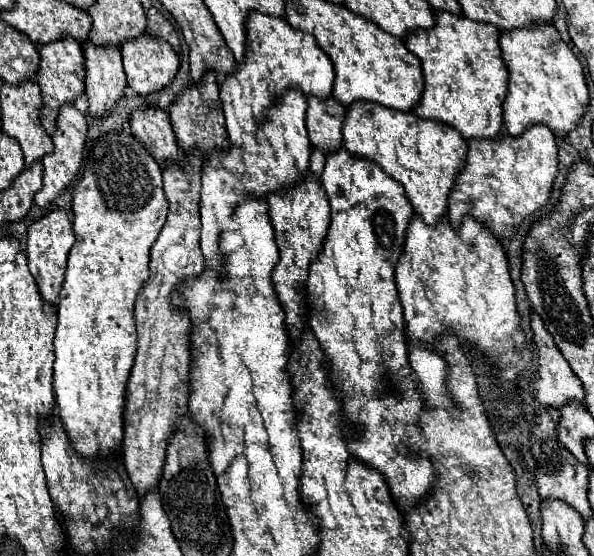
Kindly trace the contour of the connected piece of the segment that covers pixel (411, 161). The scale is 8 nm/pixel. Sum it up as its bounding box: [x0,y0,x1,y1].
[343,101,467,225]

